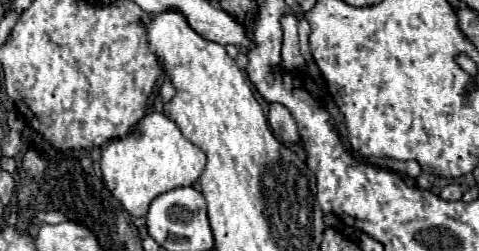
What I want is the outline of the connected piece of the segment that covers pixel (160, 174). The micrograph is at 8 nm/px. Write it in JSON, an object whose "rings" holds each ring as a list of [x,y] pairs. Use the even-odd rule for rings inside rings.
{"rings":[[[157,111],[147,113],[137,125],[133,125],[125,139],[109,141],[101,153],[103,181],[131,217],[145,217],[157,195],[193,185],[201,177],[205,163],[205,153],[181,133],[175,121]]]}

